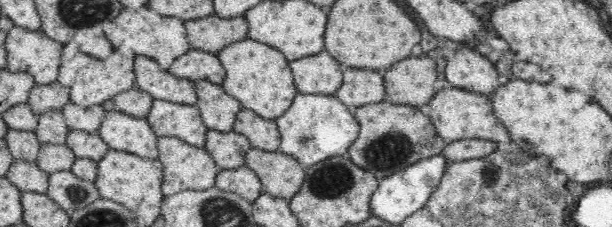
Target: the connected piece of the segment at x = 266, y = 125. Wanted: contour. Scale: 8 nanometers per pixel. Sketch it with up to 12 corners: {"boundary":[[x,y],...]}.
{"boundary":[[240,109],[233,130],[251,147],[279,151],[275,120]]}

